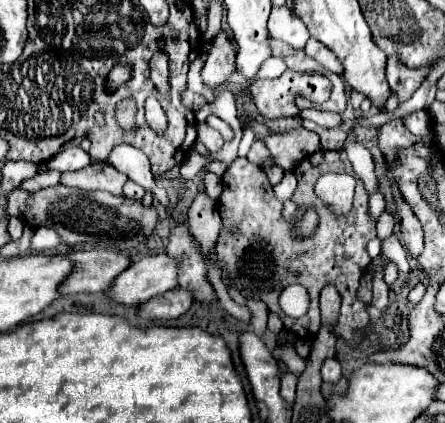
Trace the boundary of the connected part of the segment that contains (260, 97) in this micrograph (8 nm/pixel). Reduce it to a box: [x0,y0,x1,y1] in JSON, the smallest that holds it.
[254,71,332,119]

